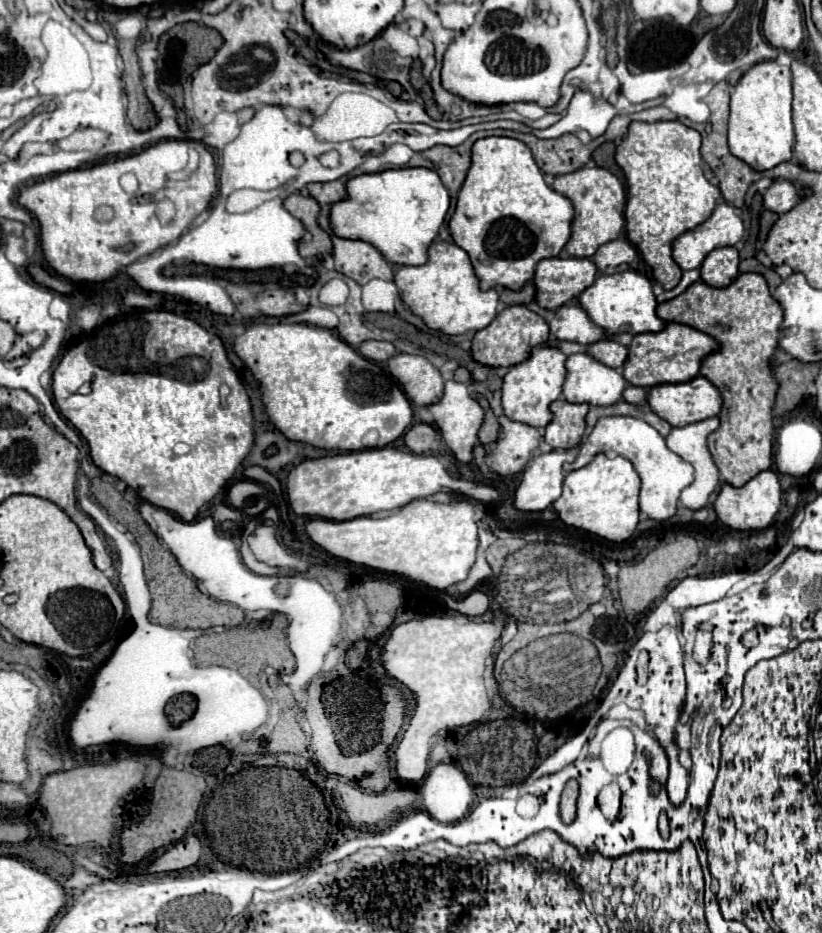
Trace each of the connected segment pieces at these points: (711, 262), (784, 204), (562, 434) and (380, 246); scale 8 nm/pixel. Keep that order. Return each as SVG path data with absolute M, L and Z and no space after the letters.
M732 246L716 248L704 258L700 266L700 278L702 282L724 288L730 282L734 282L738 276L738 250Z
M774 180L772 186L764 192L764 206L776 214L784 214L798 204L800 196L796 186L790 180Z
M562 398L552 402L550 406L554 420L546 426L544 440L552 448L574 448L580 444L584 434L584 416L588 412L588 404L572 404Z
M394 168L394 170L376 172L376 174L360 174L360 176L350 178L346 182L346 186L348 186L348 198L344 202L332 204L330 226L336 236L368 242L368 244L376 246L376 250L380 250L380 254L384 254L384 258L388 262L394 262L400 266L406 266L406 264L420 266L428 260L428 246L436 238L436 234L448 214L448 208L450 208L448 190L444 188L442 180L438 178L438 174L434 170Z

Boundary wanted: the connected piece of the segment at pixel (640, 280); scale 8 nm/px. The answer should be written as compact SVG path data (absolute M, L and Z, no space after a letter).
M626 270L620 274L608 274L608 276L600 274L594 280L594 284L586 288L576 300L586 310L588 318L610 336L618 334L622 324L630 324L632 334L660 332L664 328L664 322L656 316L656 298L654 298L650 280L634 270Z

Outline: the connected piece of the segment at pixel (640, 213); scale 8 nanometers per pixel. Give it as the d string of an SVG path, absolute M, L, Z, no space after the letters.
M632 122L628 134L616 148L616 164L624 170L628 184L628 202L626 202L626 234L636 250L640 250L646 264L652 268L652 276L662 284L664 290L672 290L682 276L682 270L672 260L672 242L702 224L710 218L720 198L720 190L712 186L702 172L702 156L700 156L700 134L682 122Z

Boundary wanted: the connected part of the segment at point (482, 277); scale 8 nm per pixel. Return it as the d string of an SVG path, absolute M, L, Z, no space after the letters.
M488 136L476 140L472 146L472 166L460 188L456 210L448 226L454 244L470 254L482 290L490 290L496 286L520 290L534 276L534 268L542 258L558 256L558 252L564 248L570 238L572 216L572 202L544 182L542 170L536 166L532 152L524 142L508 136Z

